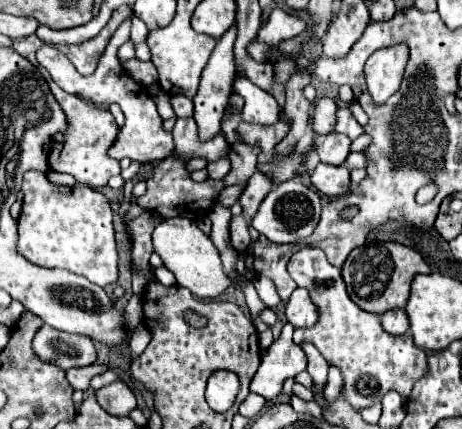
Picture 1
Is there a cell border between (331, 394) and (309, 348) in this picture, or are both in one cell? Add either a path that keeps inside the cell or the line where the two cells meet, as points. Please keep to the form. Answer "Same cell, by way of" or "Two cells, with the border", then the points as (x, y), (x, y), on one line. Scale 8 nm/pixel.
Two cells, with the border (322, 393), (322, 389), (325, 386), (326, 382), (328, 381), (328, 370), (330, 365)

